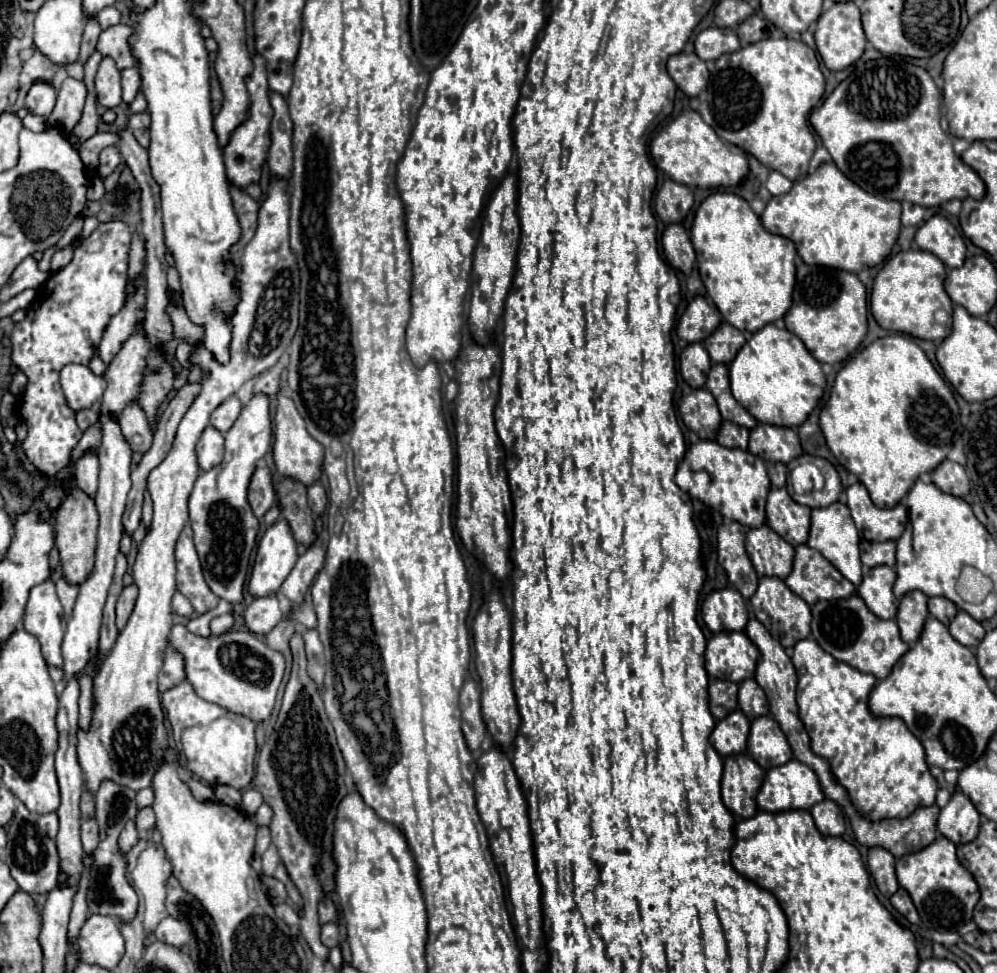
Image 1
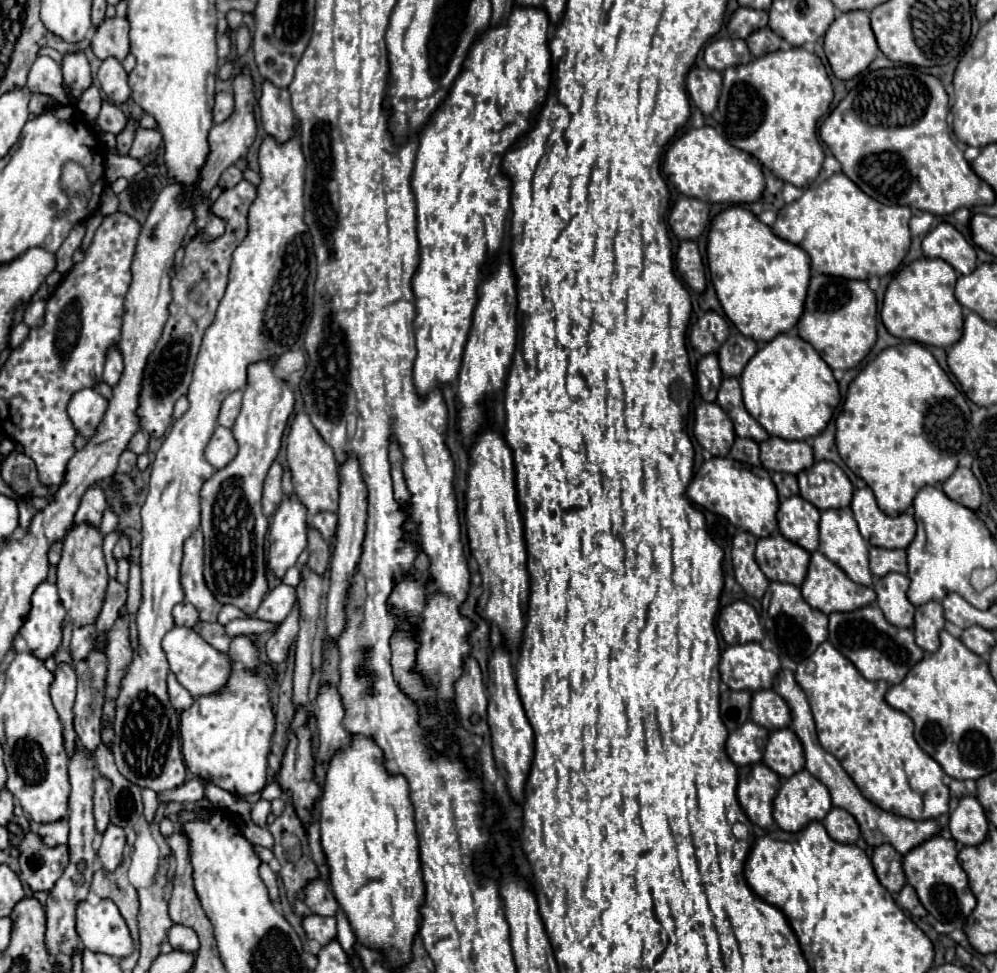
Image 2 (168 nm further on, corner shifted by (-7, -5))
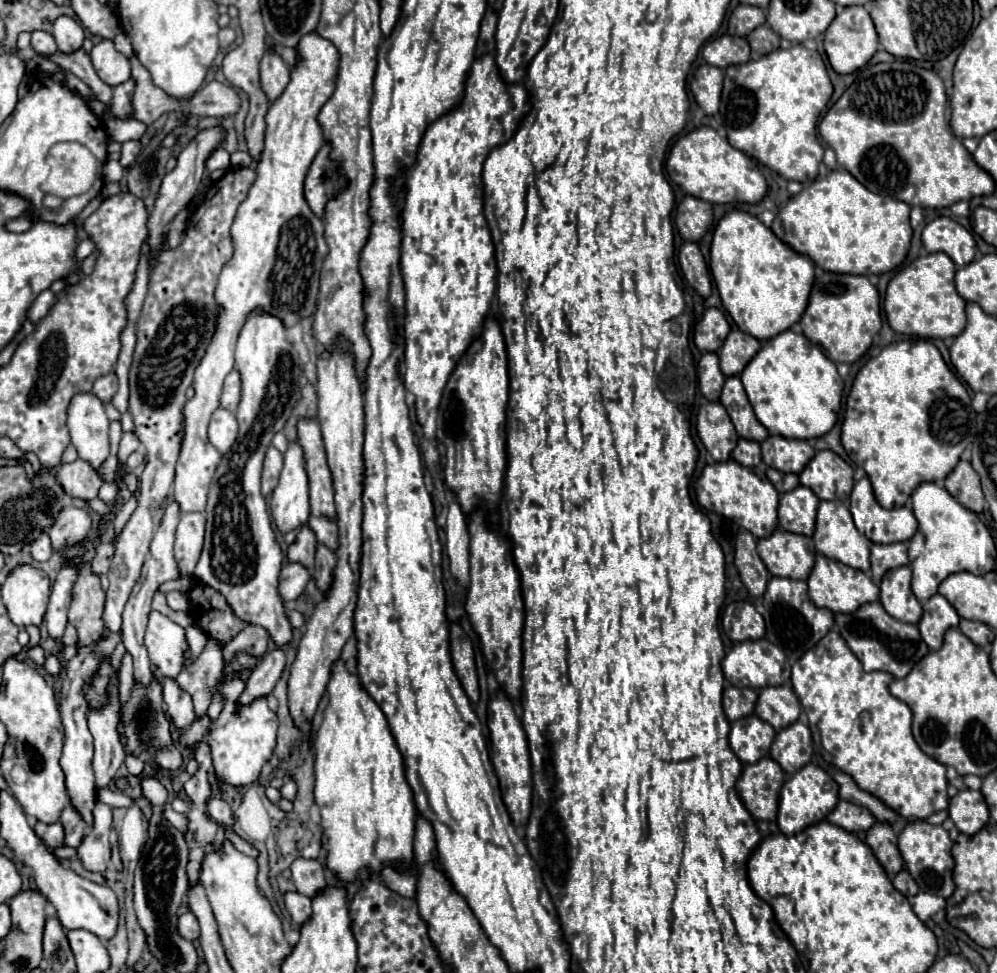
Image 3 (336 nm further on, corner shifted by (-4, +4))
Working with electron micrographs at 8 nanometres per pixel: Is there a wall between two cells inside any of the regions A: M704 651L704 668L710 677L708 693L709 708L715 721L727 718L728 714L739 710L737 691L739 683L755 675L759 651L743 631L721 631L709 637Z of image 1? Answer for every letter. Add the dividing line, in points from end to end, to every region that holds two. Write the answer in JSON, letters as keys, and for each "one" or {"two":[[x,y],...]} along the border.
{"A":{"two":[[710,678],[729,679],[738,684]]}}

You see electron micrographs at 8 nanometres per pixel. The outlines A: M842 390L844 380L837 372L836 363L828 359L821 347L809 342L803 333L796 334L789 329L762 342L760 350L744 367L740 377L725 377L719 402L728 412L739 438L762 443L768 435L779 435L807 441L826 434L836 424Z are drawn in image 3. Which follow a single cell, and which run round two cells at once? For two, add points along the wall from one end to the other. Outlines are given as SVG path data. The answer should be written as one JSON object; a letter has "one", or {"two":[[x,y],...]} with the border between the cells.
{"A":{"two":[[740,377],[739,380],[755,417],[769,434]]}}

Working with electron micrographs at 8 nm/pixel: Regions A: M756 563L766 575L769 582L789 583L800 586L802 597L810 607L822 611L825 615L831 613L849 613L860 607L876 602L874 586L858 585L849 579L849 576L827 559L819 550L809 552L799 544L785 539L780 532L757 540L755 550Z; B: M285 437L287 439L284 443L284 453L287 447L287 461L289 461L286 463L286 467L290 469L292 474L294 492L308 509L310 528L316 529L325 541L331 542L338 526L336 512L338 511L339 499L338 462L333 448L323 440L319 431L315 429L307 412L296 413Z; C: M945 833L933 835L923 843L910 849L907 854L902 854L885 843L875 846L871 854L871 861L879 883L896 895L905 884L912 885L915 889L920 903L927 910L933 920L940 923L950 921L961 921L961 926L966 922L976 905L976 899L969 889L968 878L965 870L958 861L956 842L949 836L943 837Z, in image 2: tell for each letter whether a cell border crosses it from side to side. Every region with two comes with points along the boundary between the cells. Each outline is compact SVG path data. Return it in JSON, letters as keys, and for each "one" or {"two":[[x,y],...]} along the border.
{"A":{"two":[[810,553],[806,575],[800,586]]},"B":{"two":[[335,513],[330,510],[321,510],[309,519]]},"C":{"two":[[904,854],[901,858],[901,863],[906,883]]}}

